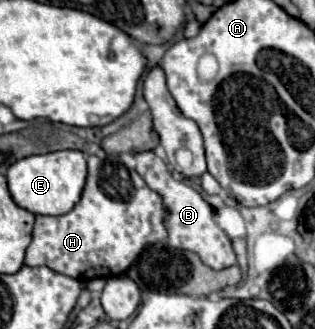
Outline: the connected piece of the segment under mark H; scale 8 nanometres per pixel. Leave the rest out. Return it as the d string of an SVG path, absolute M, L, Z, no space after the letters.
M88 157L88 179L80 201L66 215L36 217L24 263L28 267L50 267L78 281L116 277L132 265L144 245L166 237L164 219L162 197L152 191L134 169L128 169L120 157Z

